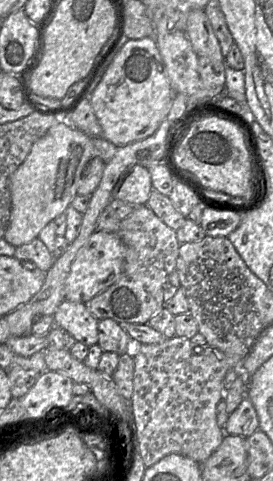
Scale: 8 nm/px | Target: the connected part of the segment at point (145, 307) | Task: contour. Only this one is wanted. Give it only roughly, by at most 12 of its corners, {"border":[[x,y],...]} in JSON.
{"border":[[142,205],[121,220],[124,268],[84,304],[148,323],[164,307],[176,231]]}

